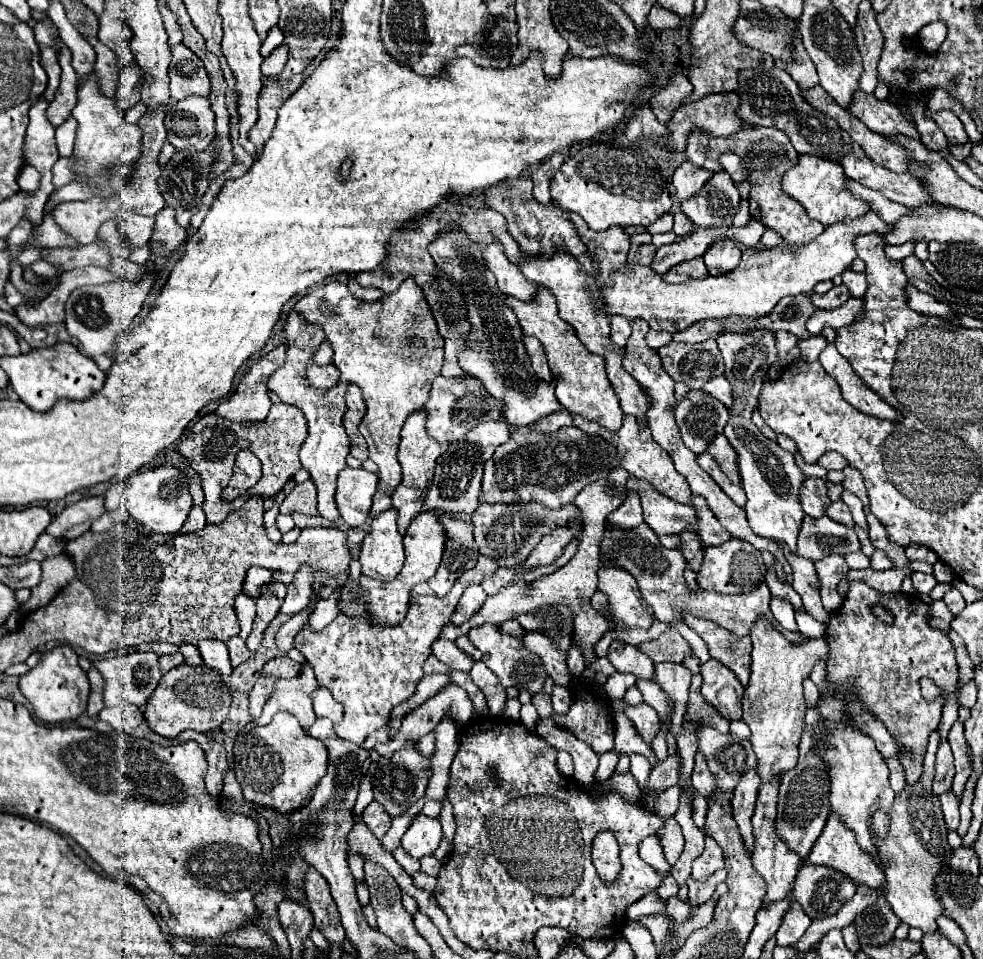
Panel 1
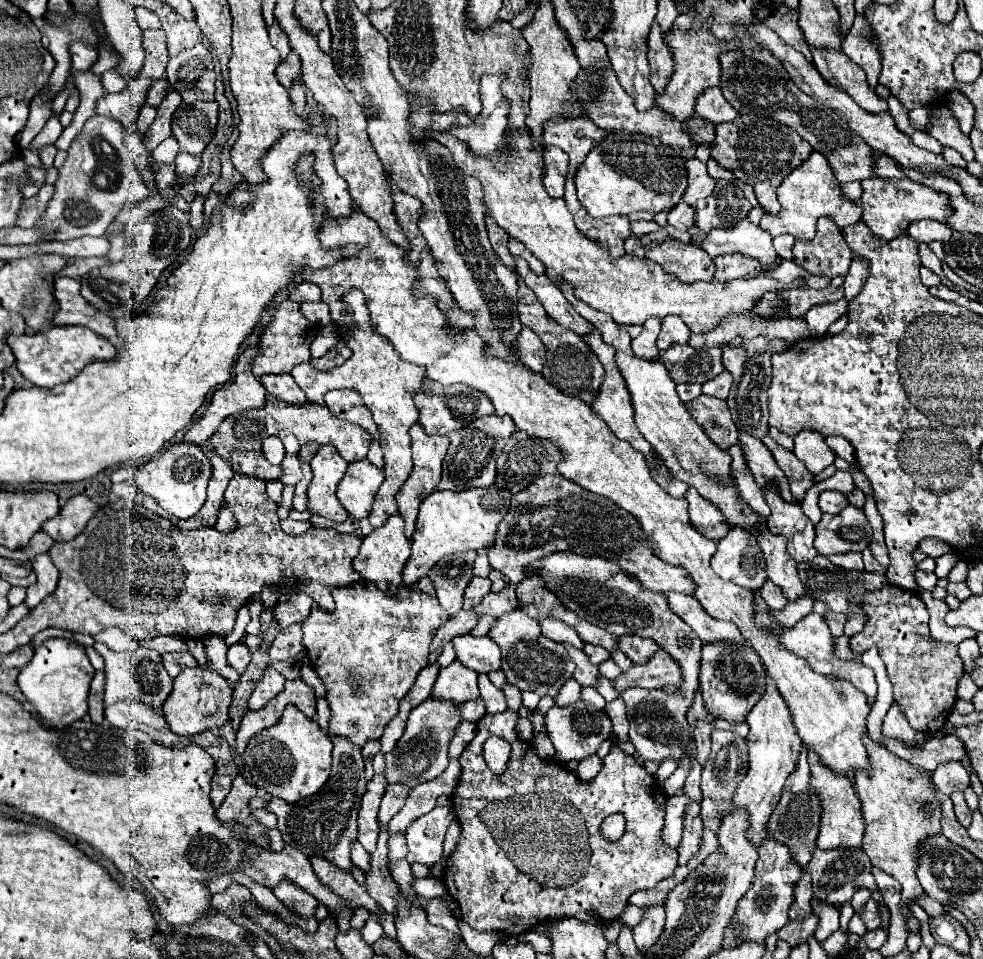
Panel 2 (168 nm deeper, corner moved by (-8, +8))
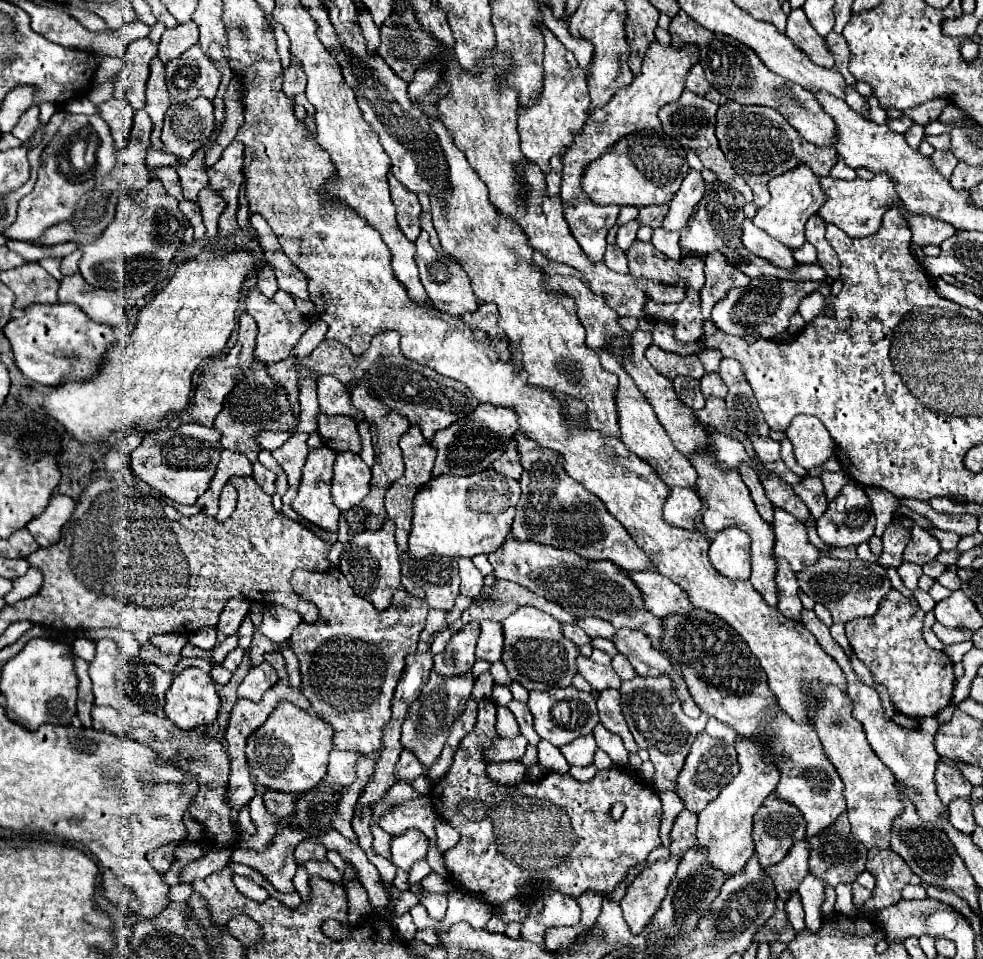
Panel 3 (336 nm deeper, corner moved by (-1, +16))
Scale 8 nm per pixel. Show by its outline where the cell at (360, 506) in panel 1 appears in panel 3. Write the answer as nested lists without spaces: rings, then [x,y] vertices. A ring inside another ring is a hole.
[[[338,452],[332,478],[332,500],[346,512],[360,504],[370,492],[370,468],[354,452]]]

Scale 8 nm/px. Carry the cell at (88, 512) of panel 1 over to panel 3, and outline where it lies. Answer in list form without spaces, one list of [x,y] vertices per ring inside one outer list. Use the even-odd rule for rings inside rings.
[[[62,494],[52,496],[48,508],[28,524],[30,534],[36,538],[40,546],[44,548],[52,546],[54,542],[58,542],[60,530],[68,522],[74,508],[76,508],[76,502],[70,496],[62,496]]]

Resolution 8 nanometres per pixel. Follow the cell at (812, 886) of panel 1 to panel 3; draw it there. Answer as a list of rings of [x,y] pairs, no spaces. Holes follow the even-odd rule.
[[[846,814],[840,816],[832,826],[828,826],[818,836],[808,838],[808,844],[810,844],[810,872],[816,878],[824,880],[826,886],[850,884],[866,868],[866,848],[864,848],[864,844],[860,844],[852,838],[850,822],[848,822]]]

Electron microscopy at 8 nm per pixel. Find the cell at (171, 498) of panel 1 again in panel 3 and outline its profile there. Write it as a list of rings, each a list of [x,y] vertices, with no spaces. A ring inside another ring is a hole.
[[[184,424],[178,430],[150,430],[132,452],[132,472],[148,486],[178,504],[194,504],[206,490],[220,460],[220,432],[200,424]]]

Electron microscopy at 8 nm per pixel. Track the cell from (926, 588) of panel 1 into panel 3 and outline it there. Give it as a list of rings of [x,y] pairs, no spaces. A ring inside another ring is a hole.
[[[904,562],[904,564],[898,568],[898,574],[900,574],[902,582],[906,584],[906,588],[916,590],[916,588],[918,588],[918,578],[922,576],[922,566],[912,564],[912,562]]]

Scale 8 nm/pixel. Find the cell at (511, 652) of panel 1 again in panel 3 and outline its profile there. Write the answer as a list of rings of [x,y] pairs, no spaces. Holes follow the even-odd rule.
[[[518,608],[502,622],[504,630],[504,656],[502,662],[508,668],[514,682],[520,682],[526,690],[542,690],[554,686],[570,686],[576,670],[578,648],[562,636],[560,624],[542,610]]]

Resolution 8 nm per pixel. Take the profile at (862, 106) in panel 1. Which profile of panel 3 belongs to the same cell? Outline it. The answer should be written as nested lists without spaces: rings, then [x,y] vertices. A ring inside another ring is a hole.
[[[794,8],[794,10],[788,14],[786,36],[788,36],[804,54],[808,54],[808,58],[810,58],[814,64],[832,68],[832,52],[828,52],[828,48],[824,48],[824,38],[812,28],[812,24],[808,22],[806,14],[802,12],[802,8]]]

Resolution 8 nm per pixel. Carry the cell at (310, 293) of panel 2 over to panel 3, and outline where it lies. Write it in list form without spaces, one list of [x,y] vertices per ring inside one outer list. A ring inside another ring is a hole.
[[[261,261],[260,267],[262,270],[258,272],[258,288],[266,298],[273,298],[279,289],[275,274],[266,262]]]

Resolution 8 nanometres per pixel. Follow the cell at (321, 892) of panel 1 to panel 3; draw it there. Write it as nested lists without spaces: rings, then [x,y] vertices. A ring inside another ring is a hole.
[[[302,840],[298,846],[296,846],[296,852],[294,852],[294,858],[296,862],[308,862],[310,858],[312,860],[326,860],[326,846],[316,842],[316,840]]]

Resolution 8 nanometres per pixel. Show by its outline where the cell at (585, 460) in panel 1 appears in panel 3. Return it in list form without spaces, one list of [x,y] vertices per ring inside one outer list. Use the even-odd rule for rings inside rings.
[[[510,440],[504,454],[492,464],[492,468],[496,472],[500,472],[502,476],[514,478],[518,480],[522,474],[522,464],[520,464],[520,452],[516,452],[516,440]]]

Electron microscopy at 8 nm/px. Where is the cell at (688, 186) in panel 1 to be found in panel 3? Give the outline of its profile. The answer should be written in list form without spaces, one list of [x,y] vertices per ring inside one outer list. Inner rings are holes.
[[[690,170],[686,174],[686,178],[682,180],[680,190],[672,198],[670,212],[664,218],[662,226],[666,230],[680,230],[680,228],[684,228],[684,224],[688,222],[688,218],[692,214],[692,208],[702,198],[702,194],[704,194],[704,178],[702,178],[700,172]]]

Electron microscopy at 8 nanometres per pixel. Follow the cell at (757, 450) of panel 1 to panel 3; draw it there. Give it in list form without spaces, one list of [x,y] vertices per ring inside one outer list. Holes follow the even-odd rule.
[[[774,506],[772,530],[776,536],[774,554],[786,558],[794,572],[804,570],[808,564],[814,564],[820,558],[816,546],[808,542],[806,526],[800,524],[800,520],[796,520],[790,512],[784,512],[782,508]]]

